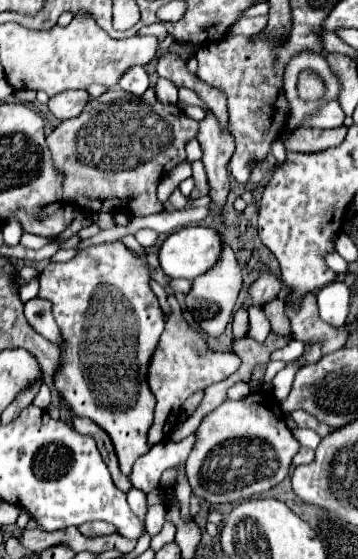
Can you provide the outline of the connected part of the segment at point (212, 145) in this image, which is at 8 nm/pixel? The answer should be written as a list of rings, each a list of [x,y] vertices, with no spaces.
[[[206,112],[196,138],[202,148],[202,164],[208,176],[208,196],[212,198],[212,204],[224,206],[230,190],[228,162],[234,154],[234,138],[230,136],[230,132],[222,132],[218,128],[218,120],[214,120],[212,112]]]

